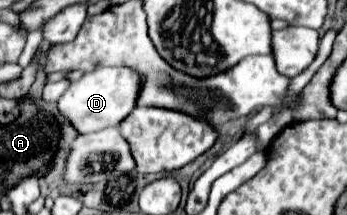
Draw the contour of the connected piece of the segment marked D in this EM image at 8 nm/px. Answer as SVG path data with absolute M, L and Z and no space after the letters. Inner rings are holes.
M99 67L91 73L85 73L65 91L65 95L59 99L59 111L73 123L73 127L81 135L101 131L105 127L119 127L121 121L137 107L141 89L143 75L131 73L131 69L127 67Z

